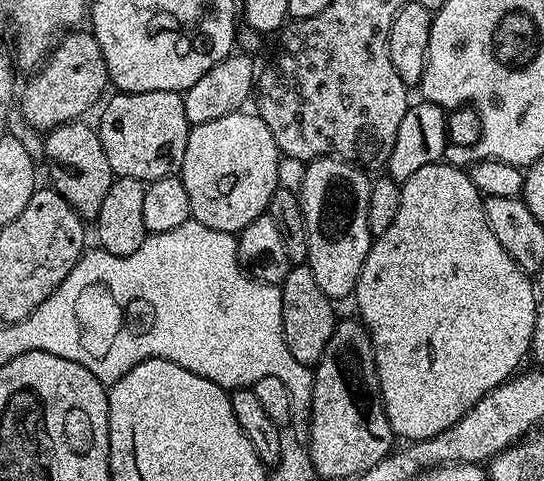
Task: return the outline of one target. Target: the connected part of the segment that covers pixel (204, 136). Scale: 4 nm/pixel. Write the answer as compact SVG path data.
M248 110L232 111L215 121L198 123L190 126L187 137L187 149L183 153L179 177L187 189L189 214L211 229L239 233L255 217L266 214L271 197L278 189L277 170L279 169L279 152L271 129L261 120L261 116Z

